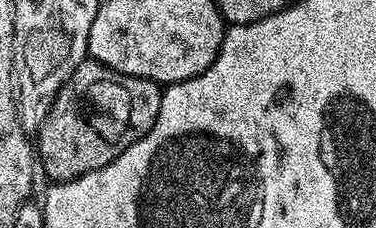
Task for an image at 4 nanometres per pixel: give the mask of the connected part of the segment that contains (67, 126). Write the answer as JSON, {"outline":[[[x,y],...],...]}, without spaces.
{"outline":[[[86,59],[66,79],[66,83],[58,91],[46,119],[34,137],[34,149],[38,154],[38,165],[44,168],[49,182],[73,181],[90,171],[98,171],[106,167],[106,163],[114,163],[126,147],[130,147],[138,139],[142,139],[154,127],[158,119],[158,107],[162,103],[162,89],[157,82],[145,77],[131,77],[125,73],[115,73],[107,69],[99,61]]]}

